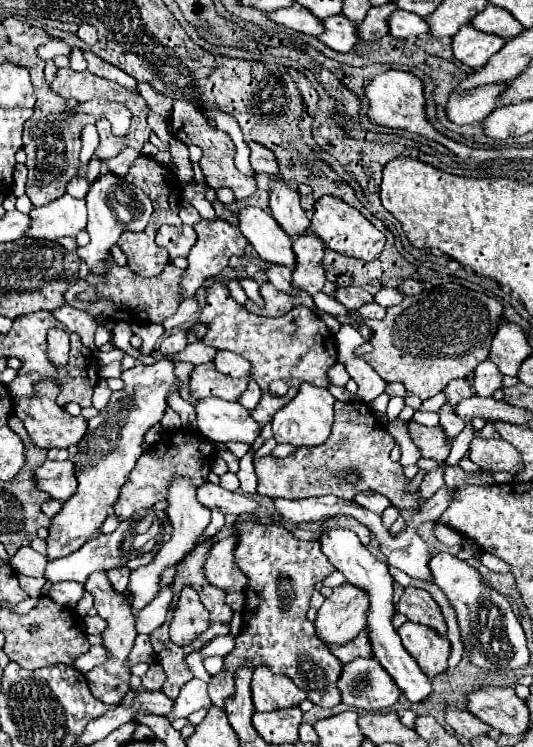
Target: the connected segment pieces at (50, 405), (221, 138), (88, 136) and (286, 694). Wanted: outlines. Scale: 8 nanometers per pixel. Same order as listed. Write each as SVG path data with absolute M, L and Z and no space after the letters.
M43 380L35 384L35 394L31 398L17 398L15 402L15 416L23 422L25 430L29 432L31 442L37 448L67 448L71 444L79 444L79 440L83 438L85 430L87 430L87 422L77 416L73 418L71 414L67 414L63 408L59 408L55 403L55 395L60 392L60 385L56 382Z
M175 100L173 104L173 114L171 114L171 128L173 128L173 136L177 140L181 140L183 144L193 144L193 146L199 146L203 150L203 158L199 162L203 174L205 174L205 180L207 184L217 190L221 186L227 186L235 192L235 198L237 200L243 200L247 196L251 196L255 192L255 180L253 178L247 178L245 174L241 174L235 164L233 164L233 156L235 156L235 146L231 142L231 138L217 130L215 126L211 126L211 122L205 118L205 114L195 108L193 104L187 102L187 100Z
M85 126L83 128L83 148L81 148L81 156L79 156L81 170L87 168L91 156L93 156L93 150L97 148L97 144L99 144L99 136L97 136L95 126Z
M259 666L251 678L251 698L257 712L271 712L299 706L307 696L287 676L273 674Z

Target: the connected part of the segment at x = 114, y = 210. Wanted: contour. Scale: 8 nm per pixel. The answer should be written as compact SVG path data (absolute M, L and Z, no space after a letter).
M111 172L101 174L97 182L91 184L89 194L87 194L87 208L89 208L89 222L87 222L87 232L91 236L91 242L85 248L77 250L77 256L87 264L89 272L95 276L105 276L107 274L107 258L111 254L111 248L117 244L119 236L125 231L139 232L149 224L153 206L147 194L133 186L123 182Z

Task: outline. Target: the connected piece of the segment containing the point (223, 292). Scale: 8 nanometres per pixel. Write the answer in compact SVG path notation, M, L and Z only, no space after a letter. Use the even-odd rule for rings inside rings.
M215 282L205 290L207 290L207 300L197 318L197 324L207 326L207 332L201 338L201 342L215 350L235 352L251 364L249 374L263 390L263 398L251 410L251 418L255 418L255 422L259 422L261 428L273 420L273 414L277 410L281 410L287 402L295 398L299 384L311 382L321 388L329 388L331 382L327 372L337 362L335 336L311 308L297 306L283 318L265 318L265 316L255 316L247 312L241 304L237 304L231 298L227 286L221 282ZM279 378L289 384L289 392L283 398L275 398L269 394L269 384Z

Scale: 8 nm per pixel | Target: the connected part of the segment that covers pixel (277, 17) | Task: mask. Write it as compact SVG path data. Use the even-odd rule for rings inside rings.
M293 4L289 8L281 8L281 10L275 10L269 14L269 20L279 24L279 26L285 26L285 28L291 28L295 32L301 32L301 34L307 34L307 36L317 36L323 32L323 24L319 18L315 18L313 14L309 14L303 6L299 4Z

